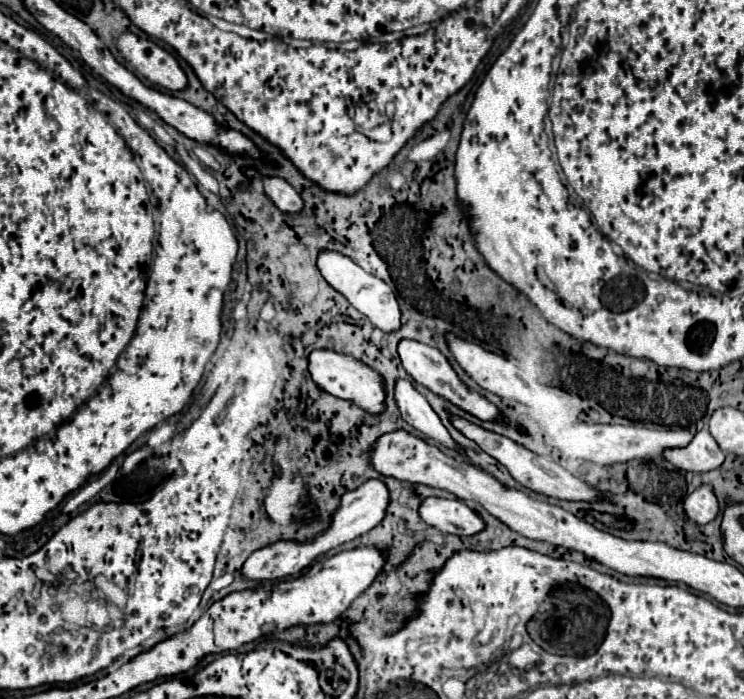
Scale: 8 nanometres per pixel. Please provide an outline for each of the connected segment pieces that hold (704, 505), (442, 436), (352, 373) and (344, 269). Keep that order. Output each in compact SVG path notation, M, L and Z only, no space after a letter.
M700 485L690 497L684 501L684 513L698 525L710 523L718 515L718 501L712 493L710 485Z
M398 379L394 383L394 399L400 409L402 419L412 425L416 431L424 433L426 437L438 441L440 445L448 449L458 449L458 445L452 441L446 427L440 423L438 415L432 411L430 403L422 393L418 393L410 381Z
M318 349L308 355L308 371L312 375L312 381L318 385L318 389L322 389L338 399L348 399L348 401L356 403L358 407L362 407L364 411L370 411L370 413L384 411L386 391L382 387L382 377L372 367L366 367L348 355Z
M320 251L316 265L326 279L326 283L336 289L340 295L348 299L350 305L354 305L360 313L364 313L378 329L382 331L396 331L400 329L400 307L396 303L394 291L378 277L366 273L358 263L354 263L350 257L338 253L338 251Z

